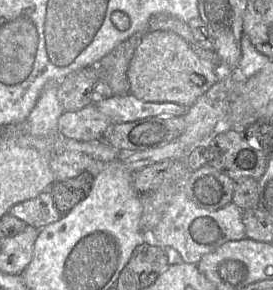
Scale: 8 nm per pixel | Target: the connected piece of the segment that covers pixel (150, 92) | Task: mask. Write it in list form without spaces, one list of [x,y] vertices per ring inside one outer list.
[[[152,31],[146,34],[129,63],[127,71],[129,93],[142,101],[172,102],[191,106],[217,80],[215,68],[200,59],[187,42],[172,31]]]

